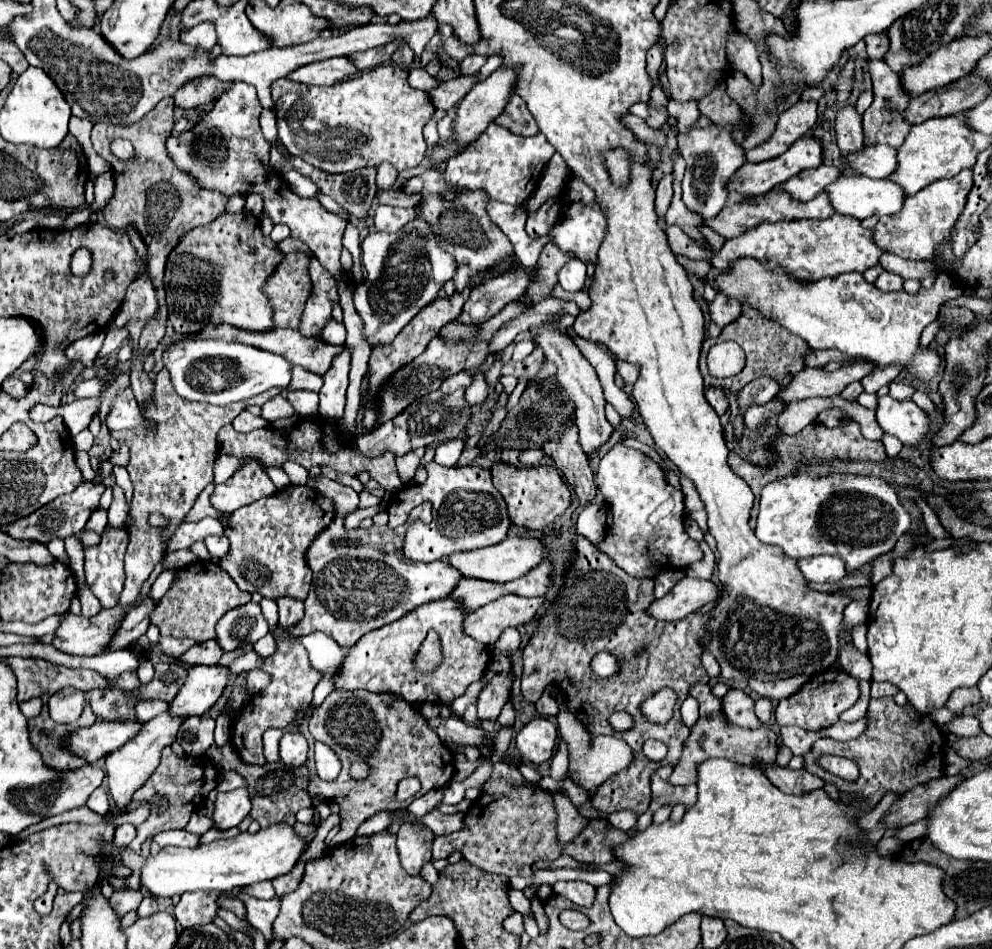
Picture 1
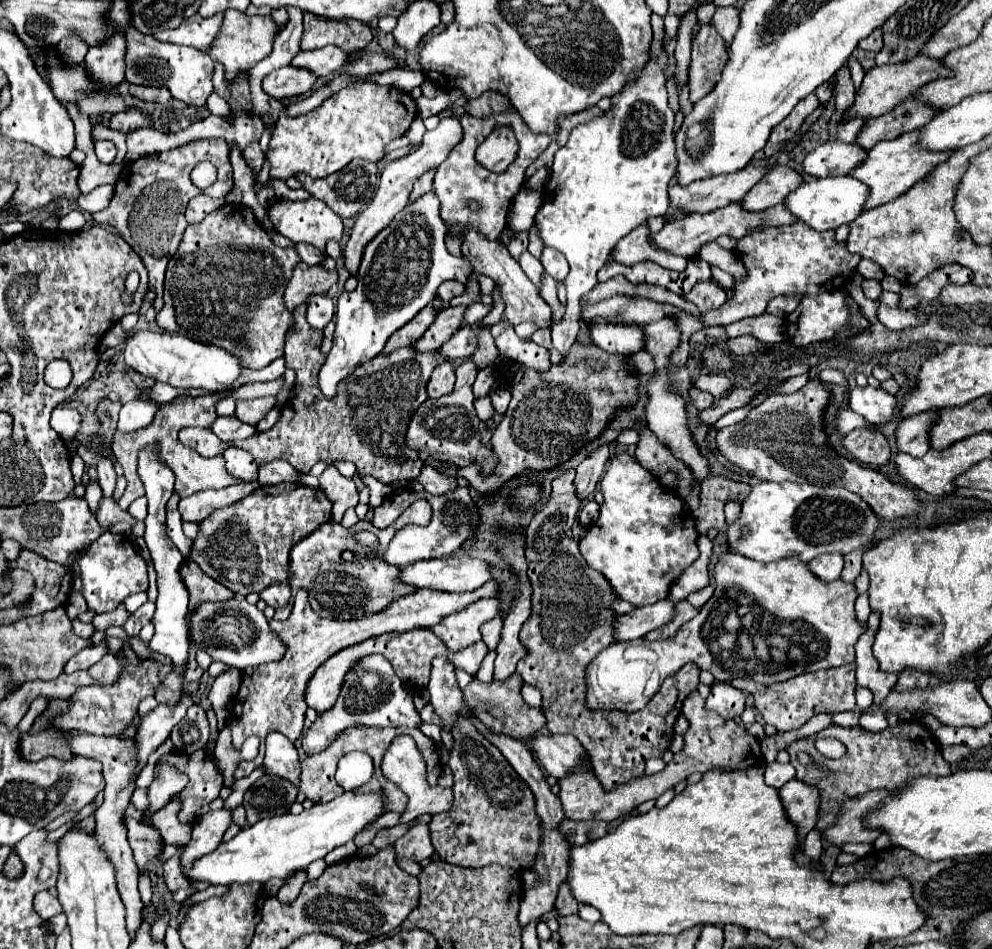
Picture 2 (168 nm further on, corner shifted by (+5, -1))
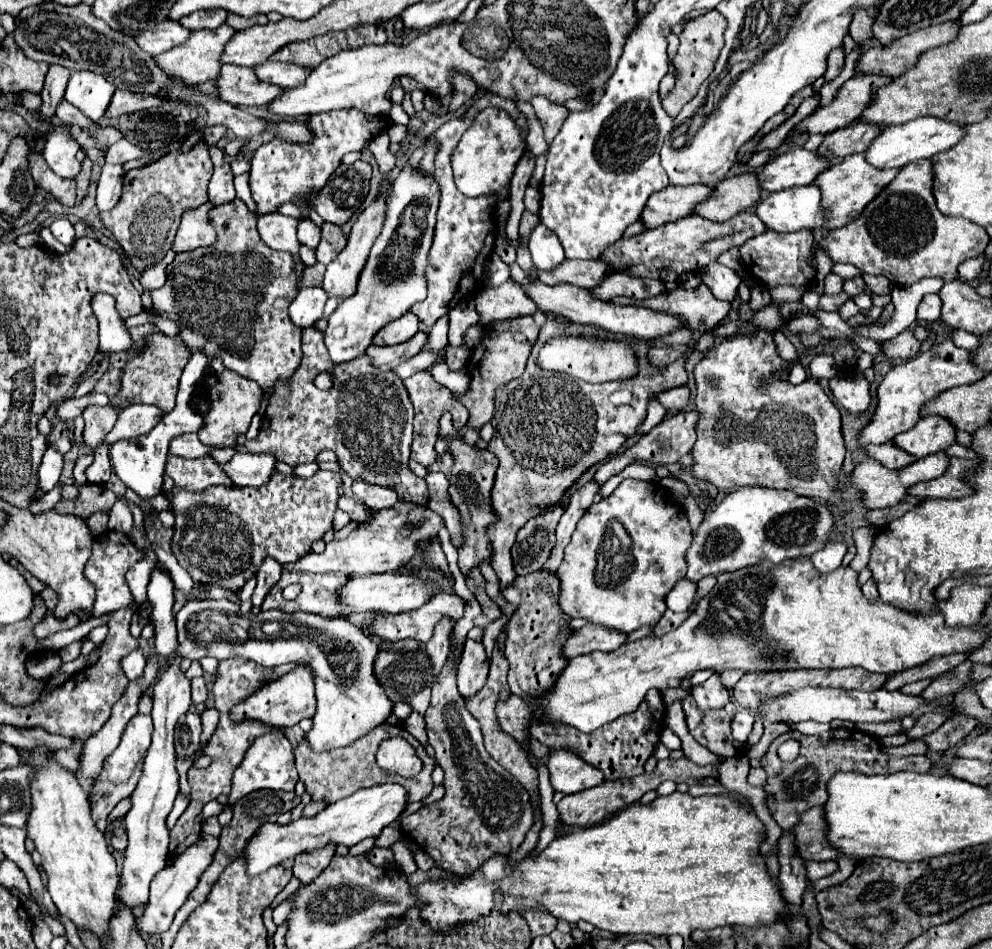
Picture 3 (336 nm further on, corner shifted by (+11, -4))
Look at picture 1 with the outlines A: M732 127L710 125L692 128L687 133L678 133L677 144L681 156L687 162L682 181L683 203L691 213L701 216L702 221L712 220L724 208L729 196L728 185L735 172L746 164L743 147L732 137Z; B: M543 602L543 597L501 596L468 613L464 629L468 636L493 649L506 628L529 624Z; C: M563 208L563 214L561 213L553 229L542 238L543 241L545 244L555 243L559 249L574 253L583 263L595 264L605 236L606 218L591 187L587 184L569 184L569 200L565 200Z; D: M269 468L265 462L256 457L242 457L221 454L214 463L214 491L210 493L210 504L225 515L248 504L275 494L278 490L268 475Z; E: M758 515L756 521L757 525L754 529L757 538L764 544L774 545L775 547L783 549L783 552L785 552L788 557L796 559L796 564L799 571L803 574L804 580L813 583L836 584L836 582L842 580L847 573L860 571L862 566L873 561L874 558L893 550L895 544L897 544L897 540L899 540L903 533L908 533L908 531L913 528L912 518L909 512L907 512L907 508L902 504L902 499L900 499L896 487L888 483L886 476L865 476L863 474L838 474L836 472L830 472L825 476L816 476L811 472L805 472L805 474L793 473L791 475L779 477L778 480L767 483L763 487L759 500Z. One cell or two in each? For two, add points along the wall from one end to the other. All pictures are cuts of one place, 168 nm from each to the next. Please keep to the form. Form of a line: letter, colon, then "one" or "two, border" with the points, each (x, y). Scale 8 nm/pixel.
A: one
B: one
C: one
D: two, border (241, 458), (227, 479), (216, 485)
E: two, border (796, 559), (820, 554), (836, 555), (848, 572)

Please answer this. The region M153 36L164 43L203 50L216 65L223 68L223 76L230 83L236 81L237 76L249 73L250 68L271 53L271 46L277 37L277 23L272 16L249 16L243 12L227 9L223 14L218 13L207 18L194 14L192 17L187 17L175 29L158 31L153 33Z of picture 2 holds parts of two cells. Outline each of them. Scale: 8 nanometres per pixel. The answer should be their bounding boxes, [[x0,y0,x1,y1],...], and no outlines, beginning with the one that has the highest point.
[[203,9,277,83],[153,13,224,50]]

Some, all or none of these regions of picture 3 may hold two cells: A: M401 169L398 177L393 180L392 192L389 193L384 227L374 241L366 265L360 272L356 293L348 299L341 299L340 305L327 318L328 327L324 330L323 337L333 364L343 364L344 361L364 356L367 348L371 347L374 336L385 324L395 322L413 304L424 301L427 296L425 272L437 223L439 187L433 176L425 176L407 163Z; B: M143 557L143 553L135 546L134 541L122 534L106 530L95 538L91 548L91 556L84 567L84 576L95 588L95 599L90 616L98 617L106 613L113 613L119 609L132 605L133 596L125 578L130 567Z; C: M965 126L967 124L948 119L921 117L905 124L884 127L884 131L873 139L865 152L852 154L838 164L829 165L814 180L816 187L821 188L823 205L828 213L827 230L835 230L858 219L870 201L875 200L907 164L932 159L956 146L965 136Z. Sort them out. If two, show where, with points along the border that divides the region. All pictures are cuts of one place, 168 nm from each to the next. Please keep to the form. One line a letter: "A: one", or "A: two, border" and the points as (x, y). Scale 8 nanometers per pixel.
A: one
B: one
C: two, border (865, 152), (864, 157), (867, 161), (878, 168), (900, 168)

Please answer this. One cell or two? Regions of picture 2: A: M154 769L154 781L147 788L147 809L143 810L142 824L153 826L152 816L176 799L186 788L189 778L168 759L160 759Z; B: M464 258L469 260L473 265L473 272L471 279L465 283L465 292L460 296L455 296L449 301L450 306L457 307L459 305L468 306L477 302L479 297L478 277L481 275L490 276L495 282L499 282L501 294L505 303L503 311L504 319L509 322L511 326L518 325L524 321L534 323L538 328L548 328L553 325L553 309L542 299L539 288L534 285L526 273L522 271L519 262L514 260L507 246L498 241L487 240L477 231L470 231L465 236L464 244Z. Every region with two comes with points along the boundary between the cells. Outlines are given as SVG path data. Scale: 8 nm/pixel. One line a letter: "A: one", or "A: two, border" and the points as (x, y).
A: one
B: one

